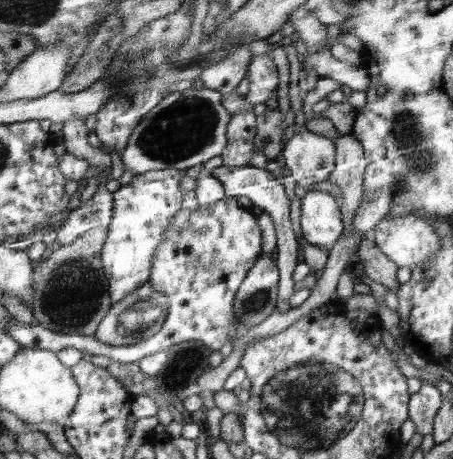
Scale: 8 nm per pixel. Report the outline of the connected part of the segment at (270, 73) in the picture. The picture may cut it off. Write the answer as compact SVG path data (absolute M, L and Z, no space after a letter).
M270 54L253 56L248 65L248 93L244 95L247 102L252 104L265 103L272 94L278 92L278 70Z

